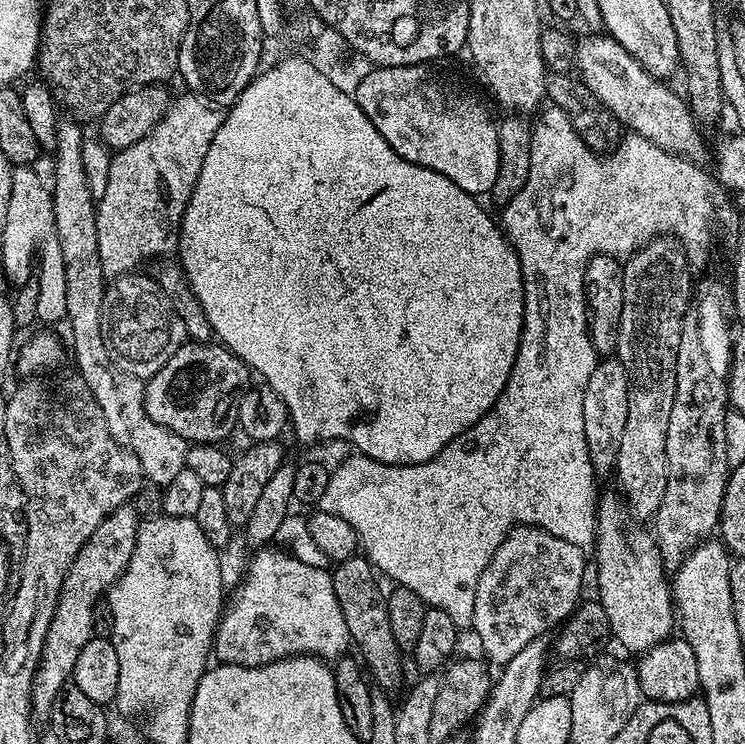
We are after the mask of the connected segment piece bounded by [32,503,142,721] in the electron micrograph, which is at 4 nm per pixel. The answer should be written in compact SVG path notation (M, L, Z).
M131 503L114 510L86 538L82 550L70 562L66 578L62 582L62 590L58 594L58 602L54 610L54 618L50 618L50 630L46 630L46 642L42 646L40 661L36 667L36 677L32 683L32 715L37 721L47 721L52 714L52 703L58 698L58 690L69 683L74 662L78 662L78 654L86 642L93 638L94 606L96 601L107 593L116 579L126 570L130 558L134 554L134 542L138 538L138 530L142 516L132 509Z

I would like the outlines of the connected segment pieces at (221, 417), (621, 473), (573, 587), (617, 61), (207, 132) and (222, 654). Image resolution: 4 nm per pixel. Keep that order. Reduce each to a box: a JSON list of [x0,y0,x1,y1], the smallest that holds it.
[[144,342,250,444],[614,238,694,522],[472,526,585,666],[574,34,704,158],[96,94,222,277],[214,546,350,668]]

